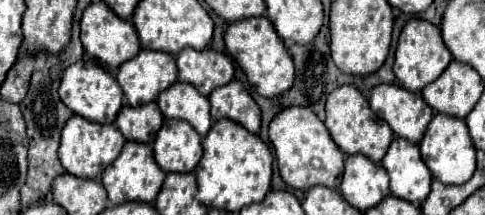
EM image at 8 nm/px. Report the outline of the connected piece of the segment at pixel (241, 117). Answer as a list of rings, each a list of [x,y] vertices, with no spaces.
[[[232,80],[226,86],[216,88],[210,96],[210,106],[212,106],[212,120],[228,118],[250,130],[252,134],[258,134],[260,124],[262,124],[262,114],[254,98],[246,92],[246,88],[238,82]]]

